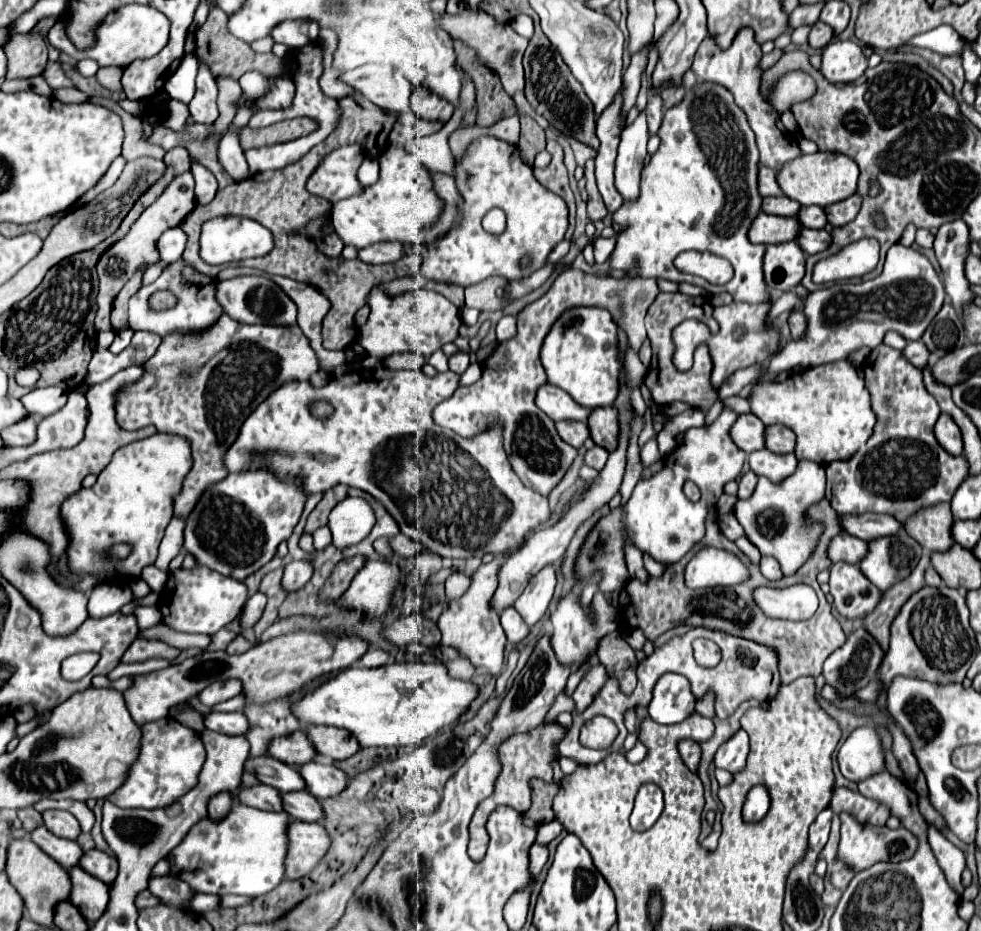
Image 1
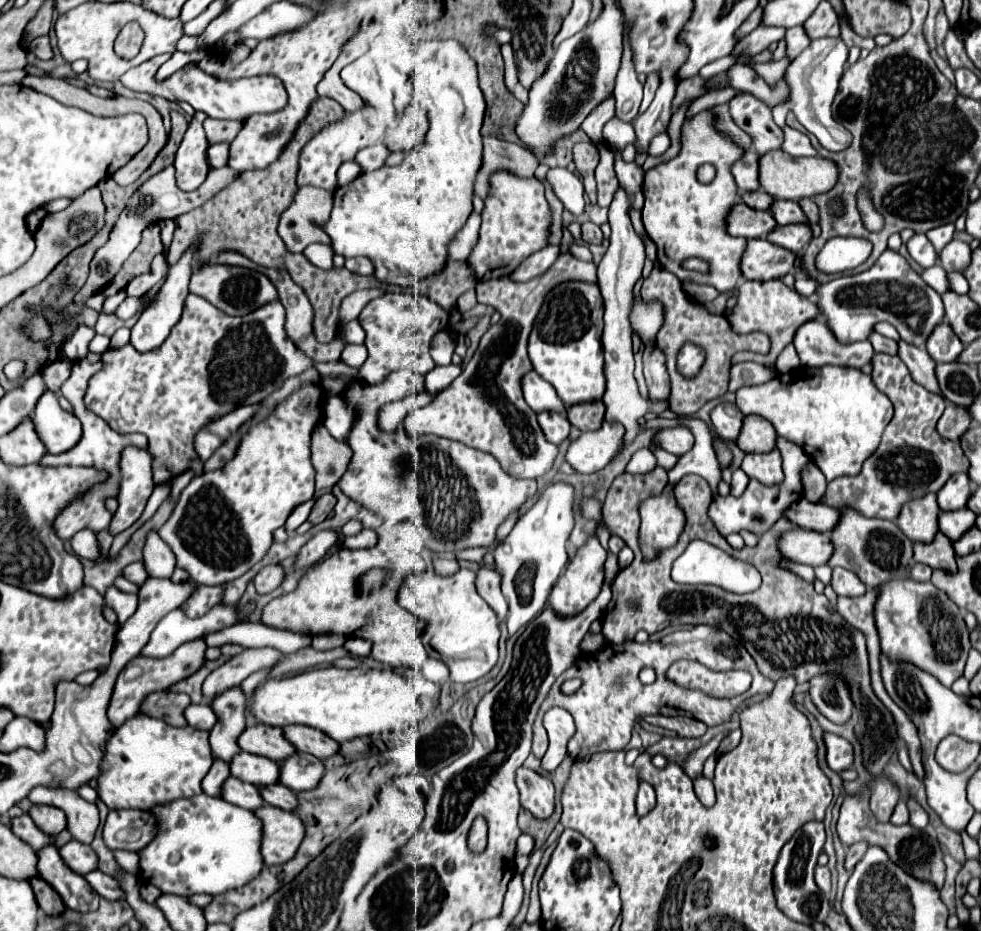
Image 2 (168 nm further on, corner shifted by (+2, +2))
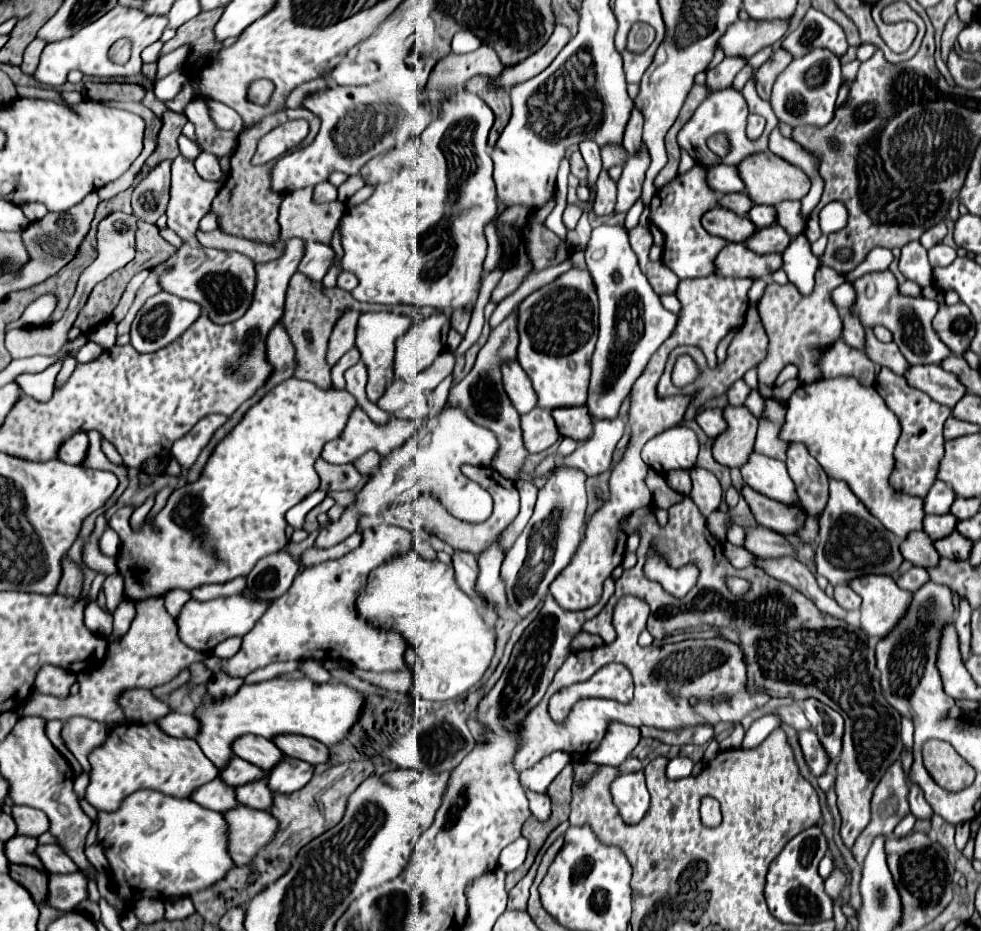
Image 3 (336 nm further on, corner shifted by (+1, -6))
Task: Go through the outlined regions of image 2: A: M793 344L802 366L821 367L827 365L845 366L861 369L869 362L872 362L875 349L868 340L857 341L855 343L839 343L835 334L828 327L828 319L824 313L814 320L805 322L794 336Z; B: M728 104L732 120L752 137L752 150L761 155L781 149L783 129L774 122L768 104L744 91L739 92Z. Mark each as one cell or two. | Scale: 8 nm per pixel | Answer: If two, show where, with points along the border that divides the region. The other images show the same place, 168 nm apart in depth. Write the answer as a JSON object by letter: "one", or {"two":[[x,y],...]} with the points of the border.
{"A":"one","B":"one"}

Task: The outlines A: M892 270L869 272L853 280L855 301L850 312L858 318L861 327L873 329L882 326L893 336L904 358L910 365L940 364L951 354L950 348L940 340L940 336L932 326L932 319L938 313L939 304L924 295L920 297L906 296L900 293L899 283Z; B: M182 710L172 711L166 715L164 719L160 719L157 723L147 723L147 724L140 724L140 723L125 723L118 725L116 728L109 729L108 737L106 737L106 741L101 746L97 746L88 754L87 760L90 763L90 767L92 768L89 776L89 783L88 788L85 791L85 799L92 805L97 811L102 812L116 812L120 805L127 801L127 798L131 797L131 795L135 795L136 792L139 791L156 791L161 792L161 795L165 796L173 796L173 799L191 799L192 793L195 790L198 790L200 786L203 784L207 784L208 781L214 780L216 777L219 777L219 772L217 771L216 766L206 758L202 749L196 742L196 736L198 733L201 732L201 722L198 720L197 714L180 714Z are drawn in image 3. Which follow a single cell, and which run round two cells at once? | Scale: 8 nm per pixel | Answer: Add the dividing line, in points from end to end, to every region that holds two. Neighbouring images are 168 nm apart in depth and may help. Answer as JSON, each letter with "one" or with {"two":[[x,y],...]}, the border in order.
{"A":"one","B":{"two":[[156,723],[171,735],[194,739]]}}

